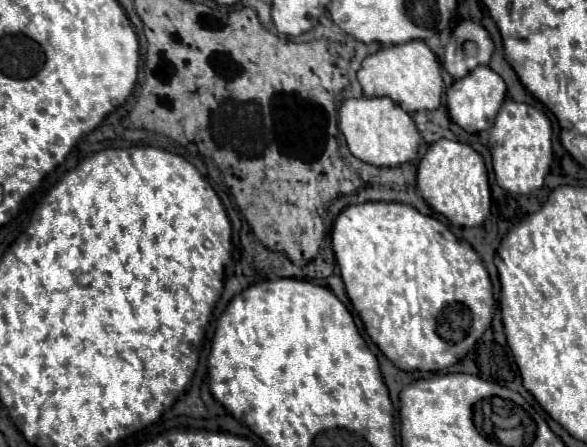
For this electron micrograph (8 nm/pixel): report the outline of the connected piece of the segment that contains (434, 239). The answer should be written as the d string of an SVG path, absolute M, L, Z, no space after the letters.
M364 202L342 210L334 222L332 248L346 292L360 314L368 336L398 368L412 372L438 372L468 354L492 322L495 299L490 276L474 248L456 238L434 216L420 214L400 202Z

